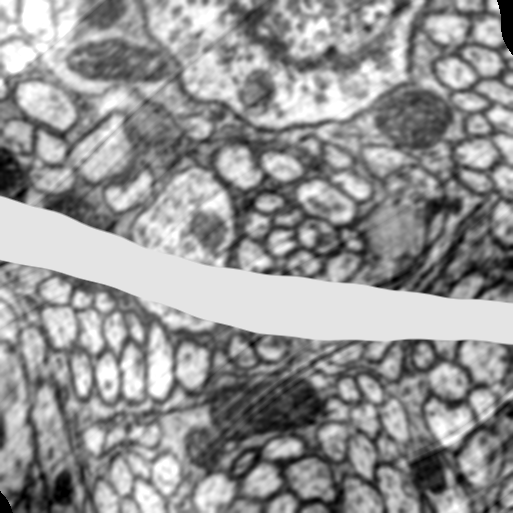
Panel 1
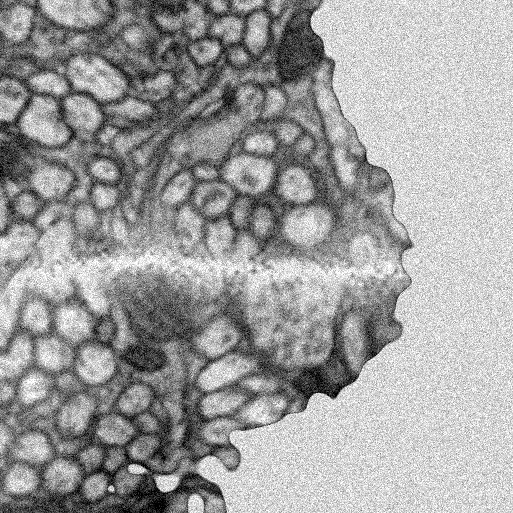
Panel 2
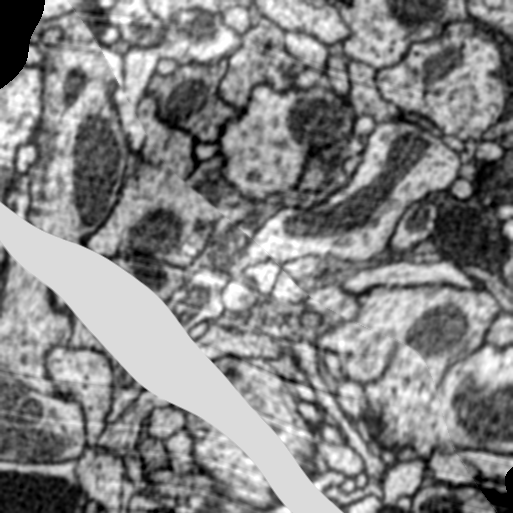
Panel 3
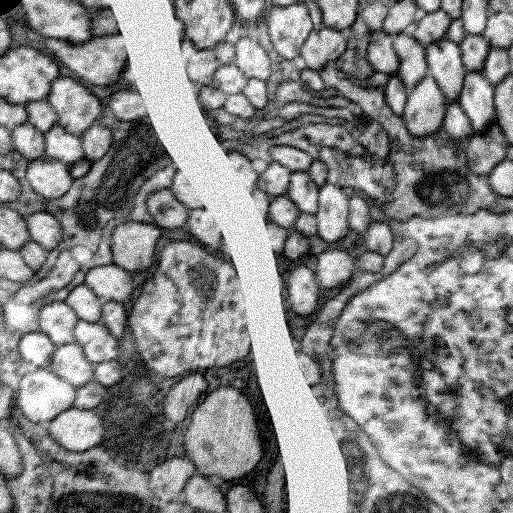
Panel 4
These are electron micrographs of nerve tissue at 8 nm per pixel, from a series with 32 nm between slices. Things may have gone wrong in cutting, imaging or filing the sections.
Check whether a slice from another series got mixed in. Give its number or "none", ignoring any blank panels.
3

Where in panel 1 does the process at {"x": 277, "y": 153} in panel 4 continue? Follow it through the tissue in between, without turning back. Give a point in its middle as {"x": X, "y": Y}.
{"x": 341, "y": 265}

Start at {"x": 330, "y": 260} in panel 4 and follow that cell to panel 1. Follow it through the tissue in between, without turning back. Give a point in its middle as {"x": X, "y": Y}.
{"x": 280, "y": 166}

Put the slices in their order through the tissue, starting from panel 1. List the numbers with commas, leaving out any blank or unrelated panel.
1, 2, 4

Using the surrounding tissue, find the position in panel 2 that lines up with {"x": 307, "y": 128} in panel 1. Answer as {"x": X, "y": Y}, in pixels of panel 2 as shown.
{"x": 324, "y": 138}

